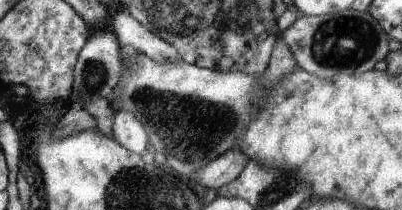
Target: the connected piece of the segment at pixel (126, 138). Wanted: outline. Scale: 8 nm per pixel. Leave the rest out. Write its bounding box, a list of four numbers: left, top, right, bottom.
[108,111,149,154]

